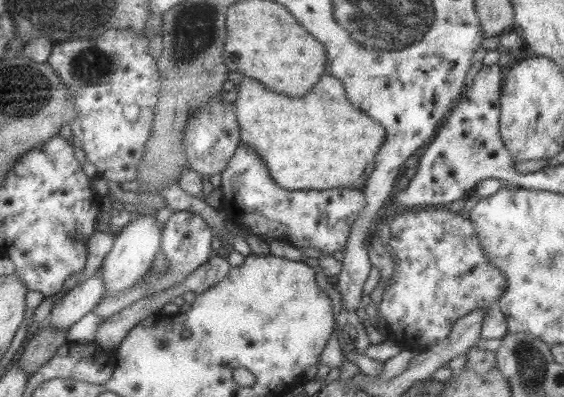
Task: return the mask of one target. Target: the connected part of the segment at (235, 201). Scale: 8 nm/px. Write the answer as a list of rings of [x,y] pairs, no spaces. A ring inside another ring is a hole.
[[[239,145],[223,171],[220,185],[222,208],[225,218],[236,226],[255,236],[268,236],[284,241],[298,249],[314,248],[332,256],[336,250],[342,251],[350,235],[352,224],[358,219],[365,206],[362,189],[336,187],[324,190],[304,190],[292,192],[280,188],[268,175],[268,167],[248,145]]]

